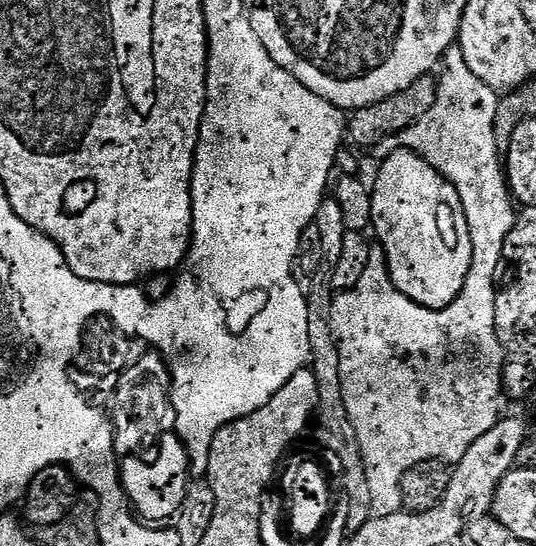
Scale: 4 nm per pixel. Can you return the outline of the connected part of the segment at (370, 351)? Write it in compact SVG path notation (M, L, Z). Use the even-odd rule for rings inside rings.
M453 46L445 52L442 68L445 68L444 77L442 75L439 77L436 86L438 98L434 102L434 106L430 106L430 114L426 114L426 118L422 118L417 124L411 124L406 131L400 133L398 143L400 143L399 147L401 149L416 152L427 164L434 166L434 170L438 170L443 174L458 190L464 211L468 213L468 225L472 235L472 265L470 266L470 274L466 274L466 282L462 286L458 298L454 298L454 302L450 306L445 308L427 308L410 298L406 298L406 294L402 294L396 289L388 273L388 263L386 262L386 254L383 248L373 246L370 250L370 262L366 262L366 270L362 270L359 280L356 281L354 286L343 289L332 302L330 319L333 334L340 349L340 382L342 384L342 398L344 399L344 415L347 422L352 423L351 435L358 442L362 458L364 459L366 482L370 486L370 512L372 516L389 516L401 511L402 494L400 493L400 483L406 474L406 470L410 470L427 460L442 460L449 466L455 466L466 454L466 450L470 450L470 446L474 446L474 442L478 442L478 438L482 438L482 434L486 434L486 430L493 428L497 420L501 419L502 416L502 411L500 412L500 396L502 397L502 385L504 383L502 378L504 348L500 345L500 339L496 333L494 302L496 301L496 293L498 291L498 273L502 268L502 246L506 242L506 234L510 234L510 230L514 226L518 212L514 207L513 197L508 190L506 172L502 167L502 152L501 149L497 148L496 139L494 138L494 118L498 114L500 100L498 99L497 89L491 88L486 82L482 82L482 78L478 78L478 74L474 74L474 70L468 68L466 58L458 46Z

